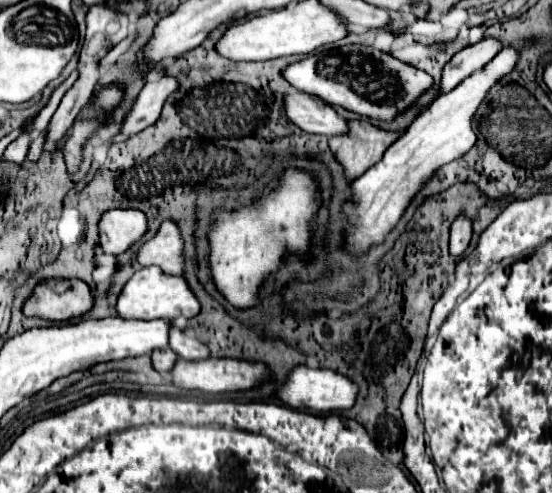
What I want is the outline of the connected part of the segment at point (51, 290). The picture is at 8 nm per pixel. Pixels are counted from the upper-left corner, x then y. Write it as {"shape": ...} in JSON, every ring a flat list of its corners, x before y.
{"shape":[[68,279,68,281,46,281,34,289,34,297,30,297,24,305,26,315,36,315,50,321,68,321,82,317,94,307,94,295,92,289,80,281,80,279]]}

